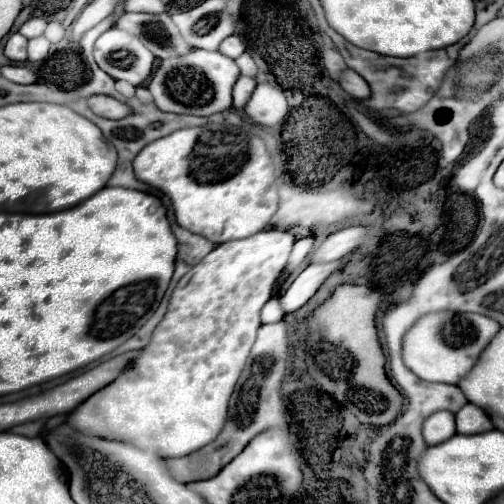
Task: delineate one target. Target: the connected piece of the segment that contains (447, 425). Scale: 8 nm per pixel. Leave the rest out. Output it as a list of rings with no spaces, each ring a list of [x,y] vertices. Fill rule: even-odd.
[[[438,411],[438,413],[430,415],[422,427],[422,435],[428,445],[438,445],[438,443],[446,441],[446,437],[452,437],[454,433],[456,433],[454,413],[450,413],[450,411]]]

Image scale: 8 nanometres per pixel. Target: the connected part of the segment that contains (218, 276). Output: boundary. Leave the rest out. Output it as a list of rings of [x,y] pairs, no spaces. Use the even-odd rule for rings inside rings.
[[[260,231],[252,237],[214,247],[176,285],[168,313],[156,327],[152,341],[126,373],[72,411],[68,423],[86,435],[118,439],[140,449],[154,449],[162,457],[184,457],[212,443],[228,417],[228,399],[244,369],[260,327],[260,309],[272,297],[274,285],[288,261],[296,237],[288,231]]]

